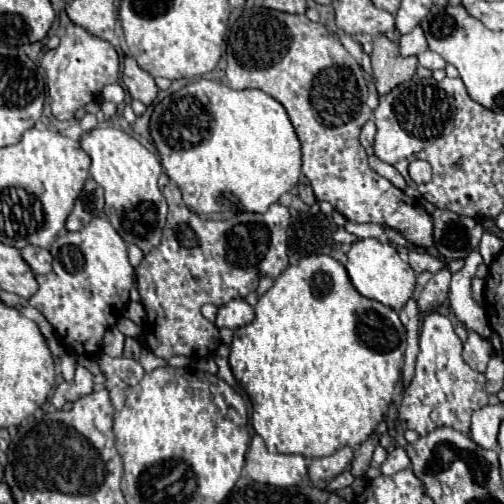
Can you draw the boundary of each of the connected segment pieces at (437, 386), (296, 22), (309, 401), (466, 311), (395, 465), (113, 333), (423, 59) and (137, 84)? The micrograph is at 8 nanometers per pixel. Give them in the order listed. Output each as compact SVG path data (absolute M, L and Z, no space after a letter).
M438 312L424 314L414 380L410 388L406 388L402 404L398 408L400 428L414 430L420 436L440 426L448 426L462 434L468 434L472 412L488 404L484 384L486 384L484 374L472 370L462 360L462 340L456 336L452 322Z
M256 6L244 8L230 26L226 76L230 88L260 88L286 108L290 122L298 134L298 140L302 144L302 174L310 180L318 202L330 202L342 216L346 216L352 222L374 222L380 226L388 226L398 230L416 246L432 246L430 214L422 208L422 204L406 196L392 182L388 182L368 166L368 156L358 142L360 128L368 122L372 114L366 104L368 88L358 62L344 50L344 46L332 34L328 34L328 30L322 24L310 22L306 16L298 14L262 10Z
M304 256L296 264L288 266L272 284L272 288L258 298L258 304L254 308L254 320L242 328L234 330L234 342L230 348L230 368L234 372L234 378L240 382L240 386L246 390L252 402L252 426L255 432L264 438L266 446L270 452L280 452L280 454L302 454L304 458L318 458L318 456L330 456L334 450L342 446L358 446L368 438L378 422L384 418L388 404L394 394L394 386L400 380L402 366L404 366L404 350L406 350L406 330L398 318L398 312L390 306L384 306L376 300L364 298L356 292L352 286L346 268L326 256Z
M478 249L472 250L466 258L466 264L462 270L458 270L452 276L450 284L450 306L456 318L468 328L480 334L482 338L488 338L492 334L484 310L474 302L472 292L470 292L470 280L476 274L476 268L483 263L483 259Z
M404 448L390 450L386 462L380 466L380 470L382 470L384 476L392 476L392 474L396 474L400 470L406 470L406 468L410 468L410 460L408 460Z
M108 328L108 332L104 334L104 344L102 344L102 352L108 356L122 356L122 348L124 348L124 340L126 336L122 332L118 332L116 328Z
M432 50L420 52L420 56L418 56L418 62L420 62L424 68L428 68L428 70L438 70L438 68L444 68L444 66L446 66L444 58L442 58L440 54L432 52Z
M124 56L124 68L122 68L122 86L126 88L126 92L144 102L146 106L156 98L158 88L154 84L154 78L142 70L136 60L132 56Z

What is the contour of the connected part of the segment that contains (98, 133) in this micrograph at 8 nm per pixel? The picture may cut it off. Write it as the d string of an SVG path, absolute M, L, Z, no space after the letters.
M100 126L82 134L80 144L90 156L90 174L104 188L104 214L126 244L136 244L144 254L160 244L166 224L166 200L158 190L162 166L136 138L114 126Z

